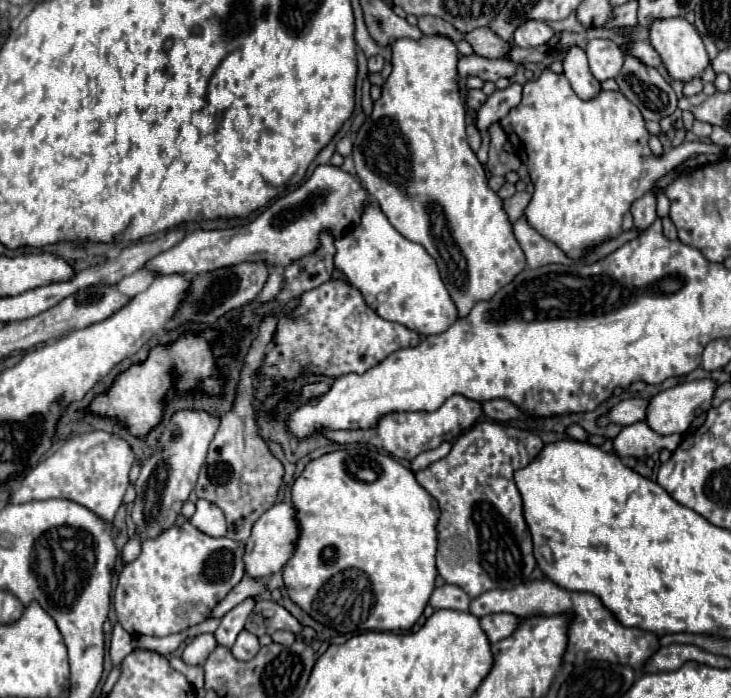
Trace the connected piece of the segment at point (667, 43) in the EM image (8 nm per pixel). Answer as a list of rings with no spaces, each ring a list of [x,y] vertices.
[[[669,18],[669,20],[657,20],[651,26],[651,46],[657,50],[657,54],[663,60],[663,66],[667,68],[667,74],[673,80],[679,82],[691,82],[693,78],[699,78],[703,70],[709,66],[707,50],[701,42],[701,36],[697,34],[695,26],[689,24],[685,18]]]

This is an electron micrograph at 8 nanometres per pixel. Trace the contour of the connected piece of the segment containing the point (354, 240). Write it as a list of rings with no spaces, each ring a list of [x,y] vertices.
[[[369,204],[363,208],[359,224],[351,226],[351,230],[347,234],[337,238],[335,248],[337,248],[335,268],[339,268],[345,274],[347,282],[361,292],[361,296],[365,298],[365,304],[381,318],[399,322],[425,336],[441,334],[457,320],[457,308],[455,308],[453,300],[449,298],[449,292],[445,290],[445,284],[441,280],[441,274],[437,270],[433,256],[421,244],[411,242],[405,236],[401,236],[389,224],[389,220],[385,218],[385,214],[381,212],[381,208],[377,204]]]

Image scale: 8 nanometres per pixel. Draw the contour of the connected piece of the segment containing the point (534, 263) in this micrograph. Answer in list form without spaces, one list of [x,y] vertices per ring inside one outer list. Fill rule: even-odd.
[[[523,216],[515,222],[513,234],[521,250],[525,252],[529,268],[539,268],[545,264],[573,264],[573,260],[569,260],[553,242],[549,242],[537,230],[533,230]]]

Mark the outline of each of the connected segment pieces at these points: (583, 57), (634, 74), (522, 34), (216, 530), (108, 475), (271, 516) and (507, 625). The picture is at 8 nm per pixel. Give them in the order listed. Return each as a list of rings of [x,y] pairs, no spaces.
[[[569,48],[565,58],[563,58],[563,74],[569,80],[571,88],[575,90],[575,94],[581,100],[591,100],[601,92],[601,84],[593,78],[593,74],[589,72],[589,64],[587,64],[587,54],[581,48]]]
[[[625,56],[625,64],[615,78],[621,94],[633,102],[645,120],[659,122],[677,110],[677,96],[671,84],[651,66],[633,56]]]
[[[529,20],[525,24],[521,24],[517,30],[515,30],[515,44],[521,46],[521,48],[531,48],[531,46],[541,46],[541,44],[547,44],[553,36],[553,30],[547,22],[541,22],[541,20]]]
[[[203,498],[197,500],[197,510],[193,518],[189,520],[195,528],[199,528],[207,536],[225,536],[227,534],[227,522],[225,514],[219,506],[213,506],[213,502],[205,502]]]
[[[105,430],[75,434],[25,476],[23,484],[11,492],[11,504],[21,504],[29,500],[67,498],[83,504],[103,520],[111,522],[117,508],[123,502],[133,462],[135,452],[131,450],[131,444],[115,434],[109,434]]]
[[[279,502],[273,508],[269,508],[253,526],[253,534],[245,544],[245,570],[253,578],[269,578],[271,574],[279,572],[285,562],[293,556],[295,544],[299,538],[299,522],[297,522],[297,510],[293,510],[291,502]]]
[[[487,614],[479,622],[489,642],[499,642],[501,638],[507,638],[515,630],[515,626],[519,624],[519,618],[513,614]]]

